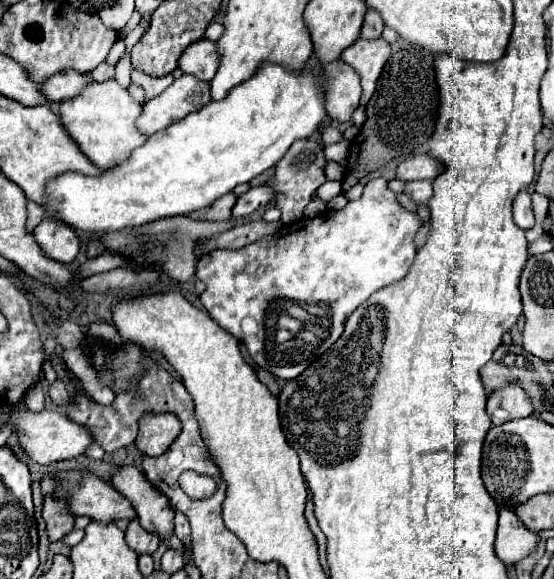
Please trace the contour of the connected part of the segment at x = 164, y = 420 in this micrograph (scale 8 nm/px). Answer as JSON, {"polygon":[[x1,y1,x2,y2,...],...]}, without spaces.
{"polygon":[[146,415,136,437,136,447,148,457,158,457,178,437,178,431,180,423,174,415]]}

